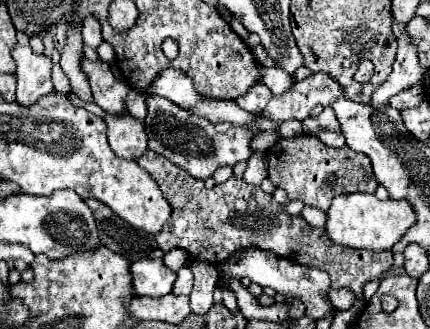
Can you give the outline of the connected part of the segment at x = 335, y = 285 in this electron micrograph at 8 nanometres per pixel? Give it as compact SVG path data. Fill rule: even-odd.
M146 151L138 165L150 173L150 177L158 183L160 191L172 205L172 215L168 223L164 223L162 231L156 235L156 243L164 253L178 247L188 251L198 261L222 263L234 251L244 247L260 247L280 255L284 259L292 259L296 263L304 263L308 267L318 267L326 271L332 279L332 289L350 289L356 299L364 299L364 285L372 279L384 277L394 263L394 253L364 253L352 251L348 247L336 247L336 243L324 237L324 229L308 227L302 217L290 217L282 211L280 205L272 199L272 195L264 193L258 185L248 185L244 179L228 179L222 185L214 185L212 189L204 187L204 181L194 179L162 155L154 151Z

